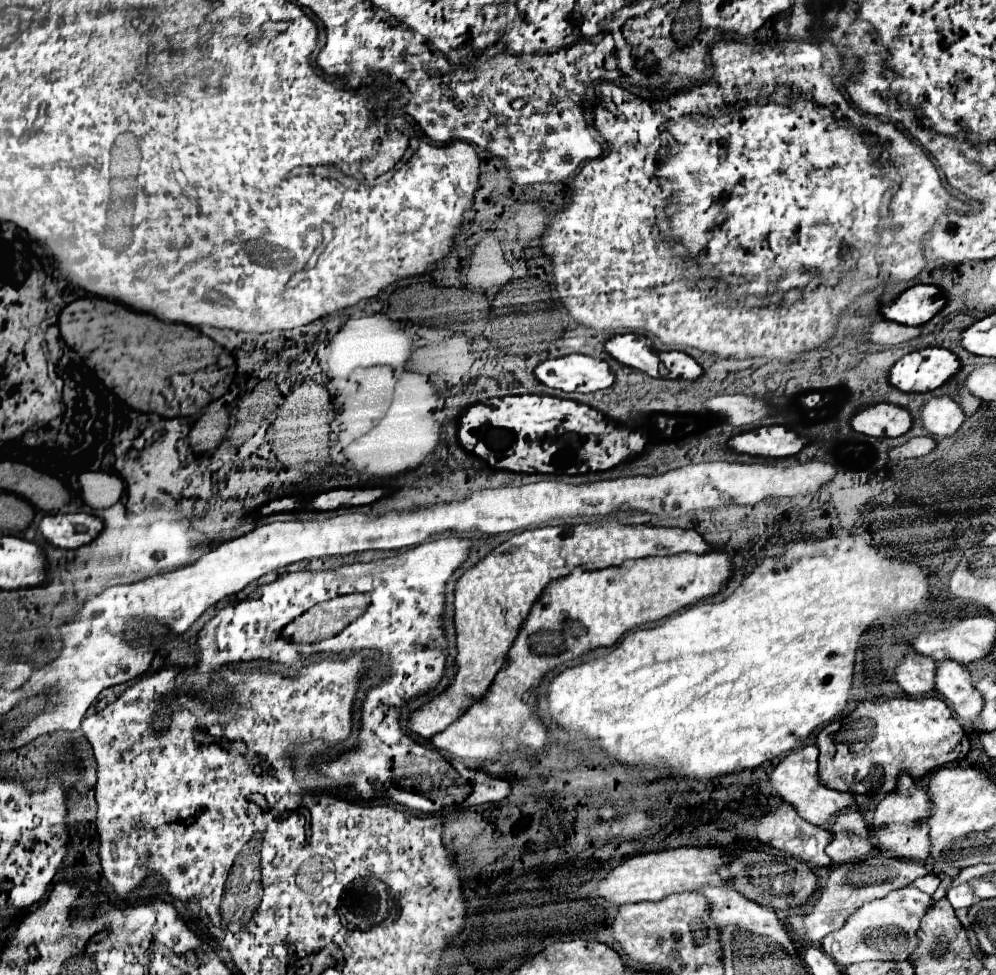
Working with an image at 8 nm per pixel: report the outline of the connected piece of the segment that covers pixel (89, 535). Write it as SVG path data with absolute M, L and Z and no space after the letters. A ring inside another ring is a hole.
M54 514L44 516L38 524L38 534L58 548L78 548L88 544L102 530L102 520L90 514Z

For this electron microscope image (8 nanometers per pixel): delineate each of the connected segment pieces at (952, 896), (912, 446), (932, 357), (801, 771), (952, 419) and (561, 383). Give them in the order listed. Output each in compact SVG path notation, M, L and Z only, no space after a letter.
M965 882L956 887L952 887L947 894L947 899L954 910L968 908L976 902L976 897L972 892L972 887Z
M922 436L922 438L912 438L906 444L894 446L888 450L888 458L890 460L902 460L902 458L914 458L914 456L924 456L930 450L934 450L936 442L930 436Z
M922 348L906 354L898 362L894 362L888 370L888 382L902 390L902 392L930 392L938 386L942 386L952 374L956 374L960 368L958 358L946 350L946 348Z
M806 746L806 748L798 748L798 750L792 750L790 754L786 754L786 758L780 760L780 764L776 764L774 772L770 774L770 780L768 784L776 790L776 794L792 804L798 814L808 820L810 824L814 826L828 826L830 818L838 812L838 810L844 810L844 808L850 808L854 806L854 800L852 800L852 794L850 792L838 792L838 790L830 790L826 786L822 786L818 782L818 748L816 746Z
M932 396L920 406L918 422L932 436L954 434L964 420L964 412L950 396Z
M568 354L560 358L542 360L534 368L534 376L550 386L564 392L596 392L612 386L614 376L608 370L608 364L598 358L584 354Z

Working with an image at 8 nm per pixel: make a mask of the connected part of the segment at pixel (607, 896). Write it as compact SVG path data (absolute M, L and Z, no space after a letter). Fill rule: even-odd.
M682 846L682 848L672 848L672 850L638 854L618 866L614 866L602 880L598 880L596 892L600 898L604 898L608 902L628 904L628 902L642 902L642 900L660 900L674 892L700 890L706 884L724 886L728 882L724 882L716 874L716 866L720 862L724 862L724 854L718 848Z

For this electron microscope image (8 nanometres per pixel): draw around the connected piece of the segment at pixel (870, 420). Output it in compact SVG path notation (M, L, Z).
M876 404L864 406L864 410L856 410L852 414L850 426L866 436L900 436L912 424L908 410L894 404Z

